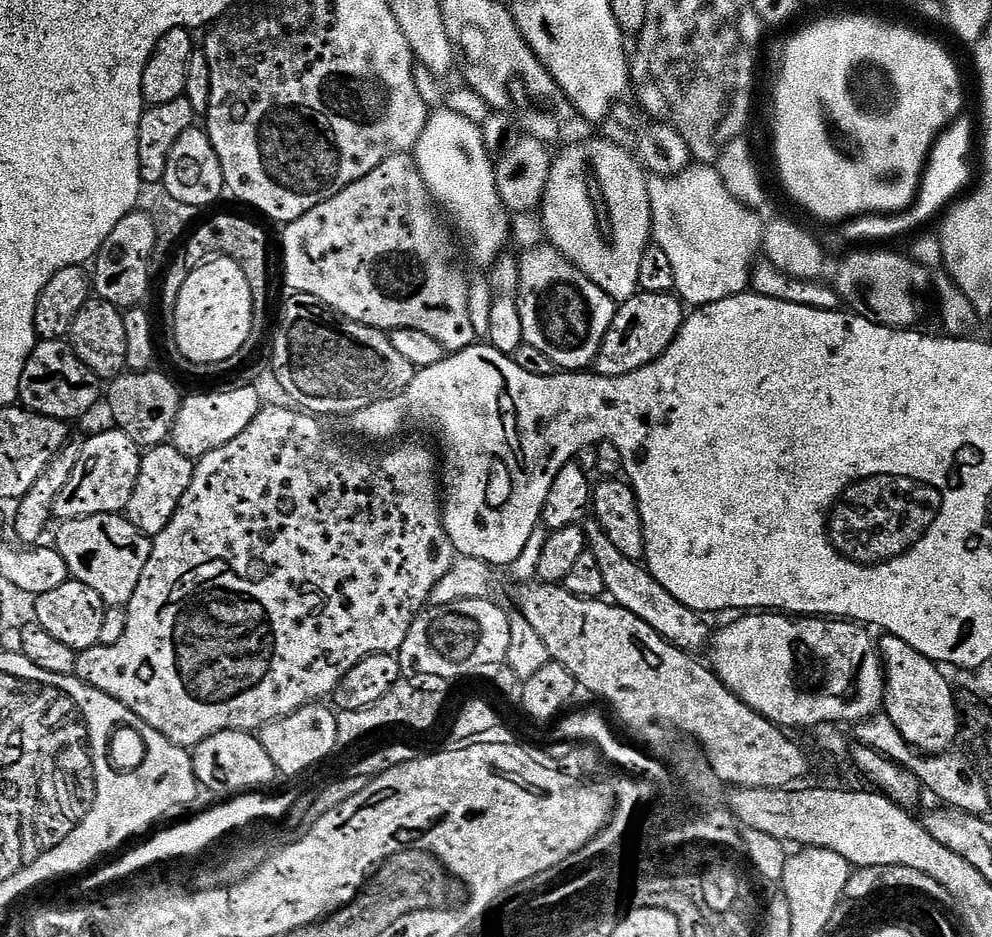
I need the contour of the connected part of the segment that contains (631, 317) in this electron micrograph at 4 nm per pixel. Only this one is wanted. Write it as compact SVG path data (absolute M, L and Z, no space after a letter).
M640 292L623 301L617 307L614 322L610 330L606 330L606 338L596 355L595 375L621 376L653 364L674 343L677 329L685 322L686 312L683 310L682 301L675 294Z

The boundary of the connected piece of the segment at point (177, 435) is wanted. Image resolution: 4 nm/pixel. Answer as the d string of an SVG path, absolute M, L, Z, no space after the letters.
M228 388L225 392L185 395L180 402L178 418L174 418L170 443L195 462L200 457L210 454L210 450L218 450L218 446L234 442L234 438L238 438L238 434L242 434L242 430L246 430L246 426L254 422L261 407L260 396L252 388Z

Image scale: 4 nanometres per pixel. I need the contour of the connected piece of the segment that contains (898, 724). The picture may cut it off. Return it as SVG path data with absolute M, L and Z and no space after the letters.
M881 635L878 640L880 655L884 662L884 707L886 719L894 722L896 735L921 754L936 758L961 735L961 718L956 706L957 693L938 674L935 660L926 658L914 650L902 638Z

